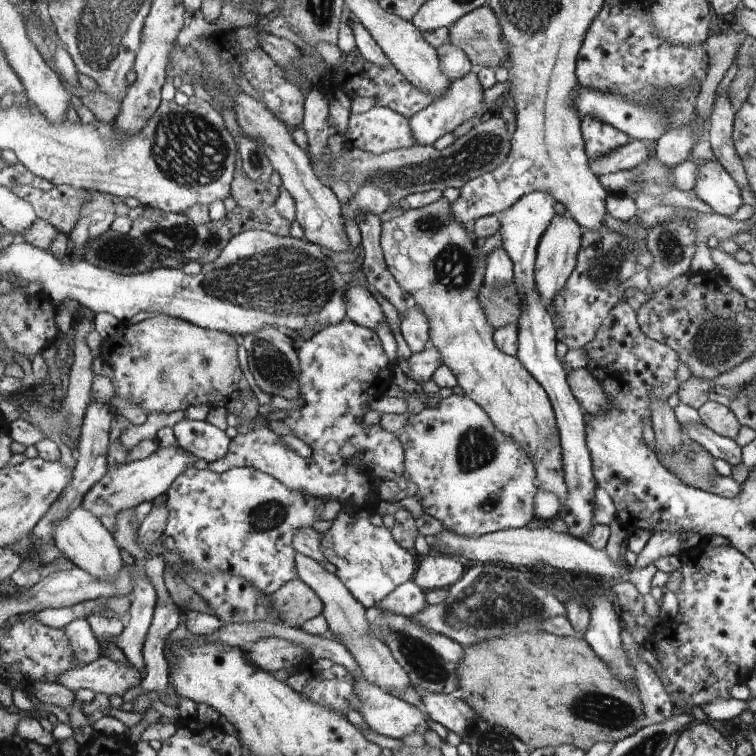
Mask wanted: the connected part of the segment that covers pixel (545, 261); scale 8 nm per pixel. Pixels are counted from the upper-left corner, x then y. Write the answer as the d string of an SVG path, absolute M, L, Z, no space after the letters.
M556 214L550 227L545 231L538 246L536 258L536 286L540 296L551 304L559 291L567 284L578 263L578 254L582 251L582 238L585 230L573 218Z

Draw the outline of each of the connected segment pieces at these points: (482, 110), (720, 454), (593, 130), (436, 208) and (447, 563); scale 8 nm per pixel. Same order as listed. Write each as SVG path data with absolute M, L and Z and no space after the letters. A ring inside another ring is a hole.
M475 71L454 80L443 96L440 96L433 104L410 119L411 128L418 144L434 145L442 136L455 132L463 122L475 120L475 118L483 120L489 116L494 109L487 109L483 90L484 86Z
M701 422L685 425L684 430L687 436L697 445L703 447L712 458L721 458L730 466L741 462L740 447L730 438L715 434Z
M593 115L582 119L582 133L586 140L586 151L591 159L602 157L635 141L626 132L596 119Z
M441 198L438 202L435 201L427 206L418 209L407 209L404 211L399 211L396 216L391 220L384 222L382 224L382 247L384 250L384 255L386 258L386 263L388 264L389 270L393 273L393 276L397 279L397 282L402 286L405 292L411 294L414 298L415 304L423 308L424 313L429 317L430 320L430 340L433 345L435 345L442 354L442 359L445 365L449 366L451 370L458 376L459 385L463 388L465 394L469 395L477 404L480 404L485 412L491 417L493 424L506 434L509 438L516 440L526 451L530 454L532 460L534 461L534 466L537 468L537 482L539 488L544 491L549 491L555 493L562 504L570 495L570 490L568 489L568 484L566 483L566 470L564 469L563 453L562 453L562 440L560 436L560 430L558 429L558 420L556 419L556 412L554 409L554 404L551 400L550 394L547 392L546 388L523 366L522 361L518 357L514 357L504 353L498 345L495 344L494 334L496 328L491 324L491 321L487 318L486 312L484 311L483 305L479 300L480 288L485 284L485 274L486 274L486 257L481 256L479 249L481 248L481 242L478 241L475 236L469 234L466 225L459 224L451 212L452 203L448 203L447 198Z
M430 552L420 562L414 581L425 592L452 587L463 578L468 566L457 556Z

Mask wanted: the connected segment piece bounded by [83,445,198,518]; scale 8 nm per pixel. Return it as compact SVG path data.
M181 446L159 447L159 450L149 458L131 461L130 463L118 464L111 467L108 473L85 495L83 506L101 518L101 516L117 516L125 509L135 509L144 502L157 500L161 494L166 494L173 486L174 480L179 478L198 458Z

